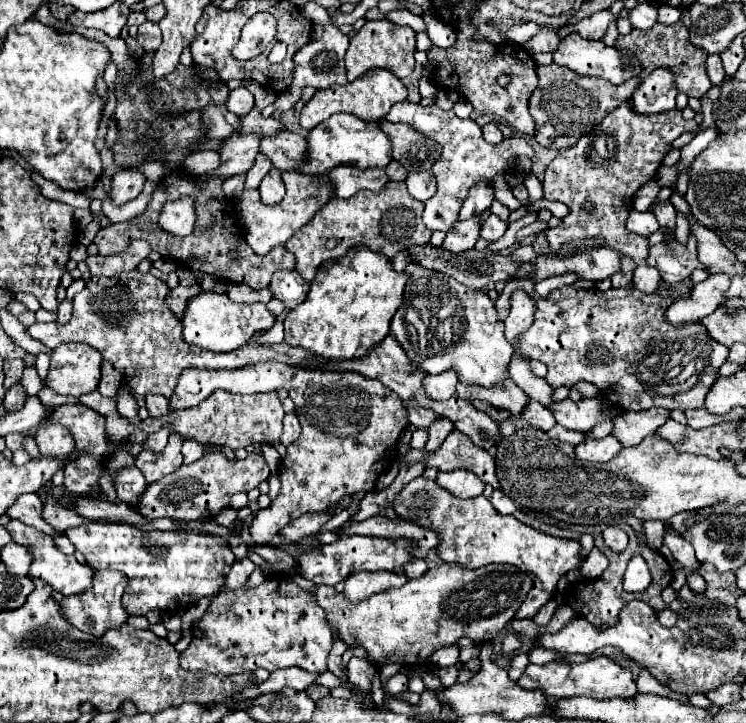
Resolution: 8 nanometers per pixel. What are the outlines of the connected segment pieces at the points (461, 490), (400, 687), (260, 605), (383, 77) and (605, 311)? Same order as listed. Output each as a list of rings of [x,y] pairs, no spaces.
[[[457,469],[451,473],[439,473],[435,481],[437,485],[441,485],[443,489],[447,489],[451,495],[459,499],[479,497],[485,489],[485,483],[479,481],[479,477],[475,477],[471,471],[465,471],[465,469]]]
[[[401,673],[395,674],[393,677],[383,683],[383,688],[390,695],[397,695],[407,690],[408,678]]]
[[[273,575],[267,577],[257,587],[243,587],[239,591],[231,591],[229,597],[227,593],[217,593],[211,599],[209,609],[205,615],[197,621],[195,631],[193,631],[193,641],[189,647],[181,653],[183,657],[183,669],[191,671],[203,671],[203,673],[223,673],[223,675],[233,675],[233,673],[243,673],[243,671],[255,671],[259,667],[267,671],[275,671],[281,667],[303,667],[311,673],[323,673],[327,671],[327,655],[333,645],[333,633],[331,625],[327,623],[327,615],[323,609],[317,605],[313,593],[301,589],[293,579],[285,575]]]
[[[369,69],[365,75],[355,79],[353,83],[333,85],[329,89],[319,89],[315,93],[315,97],[303,107],[299,125],[305,127],[305,129],[313,129],[335,113],[351,113],[351,115],[357,115],[363,121],[369,121],[369,123],[371,121],[381,121],[395,103],[405,101],[405,99],[407,99],[405,85],[389,69]]]
[[[561,287],[547,299],[537,299],[535,305],[535,321],[531,329],[523,333],[521,349],[529,359],[539,359],[547,365],[547,383],[551,387],[573,387],[579,379],[591,381],[615,407],[625,411],[643,411],[651,407],[665,407],[669,411],[703,407],[705,395],[719,377],[719,367],[729,355],[729,349],[711,339],[701,323],[689,325],[687,329],[673,329],[667,325],[665,309],[671,301],[657,293],[641,293],[635,287],[609,291]]]

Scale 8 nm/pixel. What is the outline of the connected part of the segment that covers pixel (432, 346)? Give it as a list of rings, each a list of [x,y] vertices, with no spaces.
[[[409,263],[405,271],[411,273],[411,279],[407,281],[403,303],[393,317],[391,333],[407,349],[407,355],[419,361],[429,375],[455,369],[463,385],[499,387],[507,381],[513,347],[503,337],[503,323],[497,319],[491,299],[461,285],[451,275],[423,265]]]

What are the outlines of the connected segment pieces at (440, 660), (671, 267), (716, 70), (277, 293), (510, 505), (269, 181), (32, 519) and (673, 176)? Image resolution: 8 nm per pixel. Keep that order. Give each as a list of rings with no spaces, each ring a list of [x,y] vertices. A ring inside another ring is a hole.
[[[447,645],[447,647],[441,647],[437,649],[431,657],[429,662],[440,668],[455,665],[458,662],[459,647],[457,645]]]
[[[689,237],[687,245],[681,245],[673,241],[671,245],[653,245],[649,249],[649,265],[653,265],[665,283],[675,285],[683,279],[687,279],[693,269],[703,267],[697,259],[697,249],[695,249],[695,237]]]
[[[717,53],[707,57],[707,75],[709,75],[709,79],[711,79],[711,85],[721,85],[723,79],[725,79],[723,61],[721,61],[721,57],[719,57]]]
[[[283,271],[273,275],[269,289],[275,299],[279,299],[287,309],[293,309],[307,297],[309,283],[303,281],[297,271]]]
[[[495,489],[495,491],[493,491],[491,503],[493,503],[493,507],[495,507],[501,515],[511,515],[511,513],[517,509],[515,503],[513,503],[501,489]]]
[[[271,169],[265,179],[261,181],[259,185],[259,197],[261,197],[261,203],[267,203],[267,205],[275,205],[279,203],[283,197],[285,197],[285,185],[281,181],[281,173]]]
[[[25,493],[25,495],[21,495],[21,497],[9,507],[7,515],[13,517],[13,519],[21,519],[23,523],[41,529],[41,531],[47,533],[49,537],[63,535],[61,531],[55,531],[55,529],[43,519],[43,503],[41,503],[41,499],[39,499],[37,493]]]
[[[675,163],[672,167],[659,167],[659,178],[657,173],[656,181],[661,188],[664,186],[671,187],[675,184],[677,180],[677,167],[679,167],[679,163]]]

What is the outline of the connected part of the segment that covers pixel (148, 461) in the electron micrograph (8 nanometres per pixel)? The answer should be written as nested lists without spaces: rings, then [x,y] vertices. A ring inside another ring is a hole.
[[[173,433],[169,436],[164,450],[158,455],[151,453],[151,451],[141,451],[137,455],[137,467],[145,475],[147,483],[155,483],[161,477],[165,477],[165,475],[169,475],[169,473],[173,473],[175,469],[181,467],[183,464],[182,443],[180,436]]]

